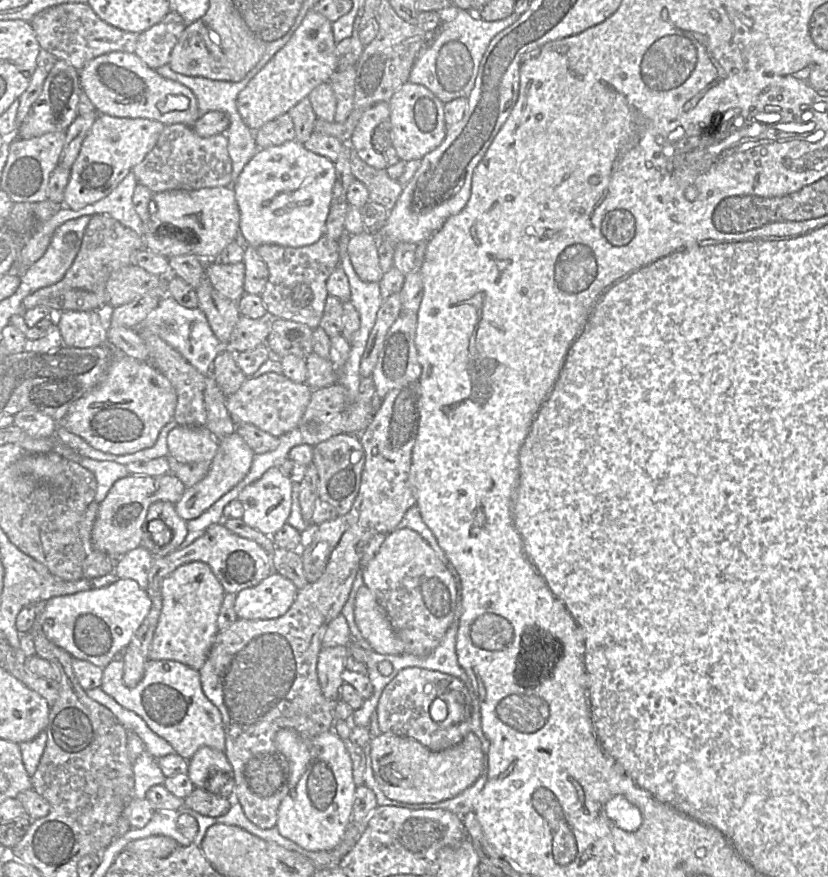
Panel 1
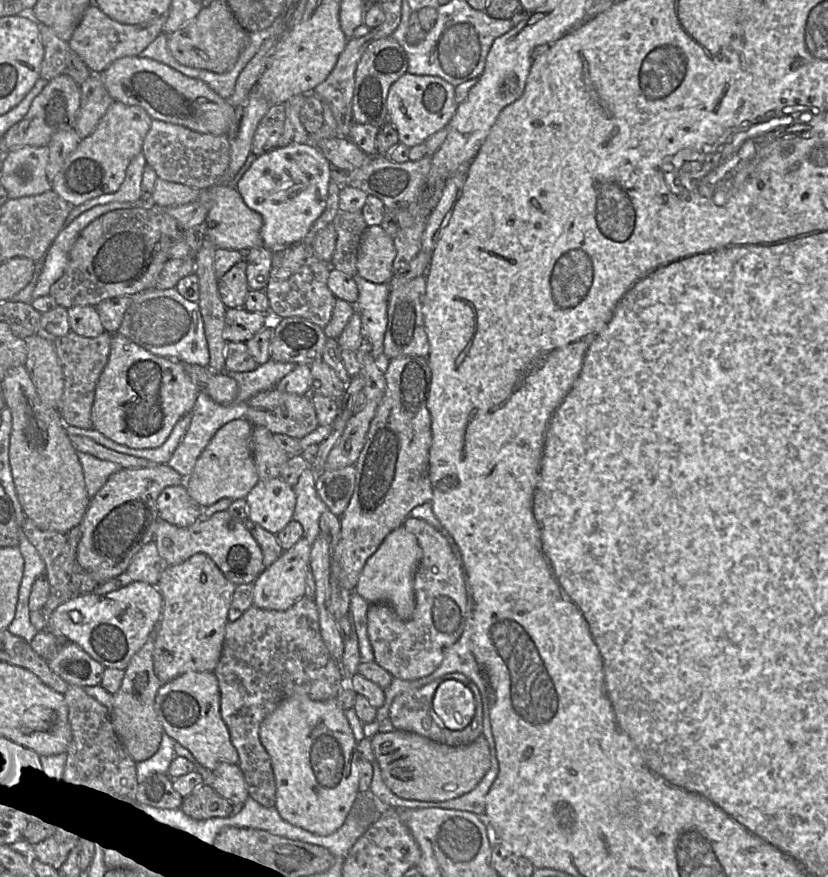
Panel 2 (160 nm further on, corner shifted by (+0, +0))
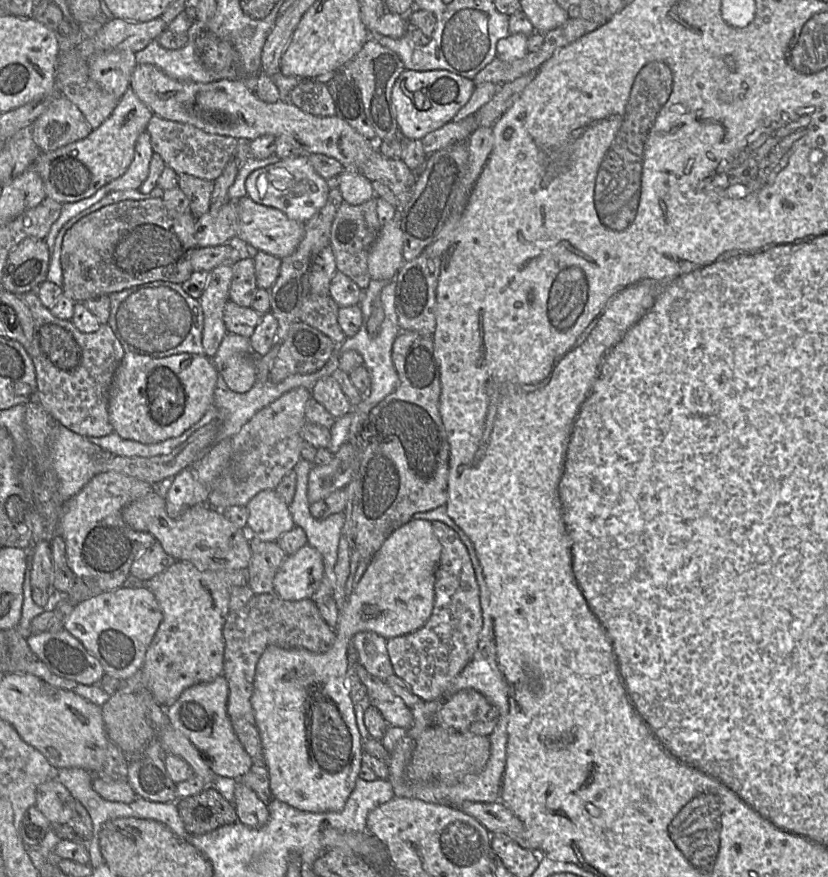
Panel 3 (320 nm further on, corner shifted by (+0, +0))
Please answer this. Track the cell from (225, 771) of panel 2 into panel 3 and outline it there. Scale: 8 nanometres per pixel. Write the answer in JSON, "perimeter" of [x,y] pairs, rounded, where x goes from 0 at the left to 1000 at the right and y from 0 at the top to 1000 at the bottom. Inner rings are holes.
{"perimeter":[[[291,889],[286,891],[283,918],[290,937],[304,944],[316,944],[325,936],[324,918]]]}

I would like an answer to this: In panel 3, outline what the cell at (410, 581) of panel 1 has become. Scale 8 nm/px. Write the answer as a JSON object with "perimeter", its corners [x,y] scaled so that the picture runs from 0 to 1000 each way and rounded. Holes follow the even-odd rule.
{"perimeter":[[[522,594],[534,628],[525,652],[522,701],[507,717],[467,729],[476,769],[486,773],[511,799],[536,796],[541,783],[570,753],[583,716],[580,670],[563,623],[541,599]]]}

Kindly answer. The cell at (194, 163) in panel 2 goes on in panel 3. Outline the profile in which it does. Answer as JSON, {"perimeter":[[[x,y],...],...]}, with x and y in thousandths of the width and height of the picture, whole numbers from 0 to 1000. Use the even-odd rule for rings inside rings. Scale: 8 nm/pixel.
{"perimeter":[[[185,131],[176,149],[181,154],[185,174],[194,178],[200,189],[214,200],[228,198],[246,205],[258,206],[281,180],[287,158],[279,155],[254,153],[231,141],[211,139]]]}

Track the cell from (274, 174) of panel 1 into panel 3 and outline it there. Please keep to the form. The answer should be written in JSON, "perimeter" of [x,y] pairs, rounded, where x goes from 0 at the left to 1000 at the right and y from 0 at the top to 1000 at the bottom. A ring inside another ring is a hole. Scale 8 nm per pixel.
{"perimeter":[[[372,177],[339,180],[333,186],[307,194],[297,204],[298,223],[312,233],[339,239],[348,249],[370,254],[389,237],[399,214],[391,203],[382,197]]]}

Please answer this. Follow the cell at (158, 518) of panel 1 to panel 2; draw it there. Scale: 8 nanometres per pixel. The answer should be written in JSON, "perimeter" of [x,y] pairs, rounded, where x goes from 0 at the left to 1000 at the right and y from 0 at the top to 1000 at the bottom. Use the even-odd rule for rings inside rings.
{"perimeter":[[[223,550],[198,556],[190,568],[188,578],[192,591],[215,601],[233,599],[242,592],[245,580],[228,566]]]}

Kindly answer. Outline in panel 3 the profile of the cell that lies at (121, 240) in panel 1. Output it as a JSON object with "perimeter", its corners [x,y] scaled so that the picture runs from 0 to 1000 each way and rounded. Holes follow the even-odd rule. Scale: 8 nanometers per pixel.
{"perimeter":[[[192,225],[149,228],[104,245],[82,261],[76,271],[72,292],[75,335],[93,345],[115,336],[132,336],[179,322],[204,320],[220,324],[234,310],[231,292],[240,283],[234,271],[237,251],[229,239],[207,239]]]}

